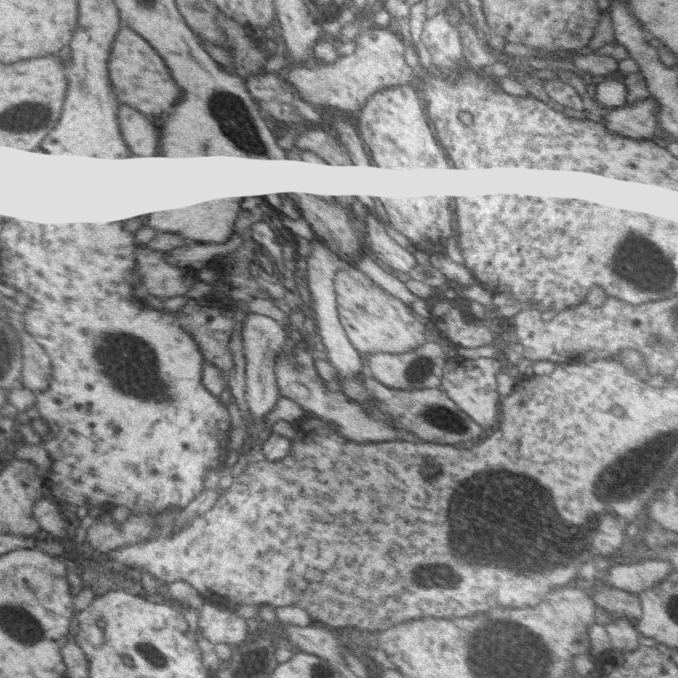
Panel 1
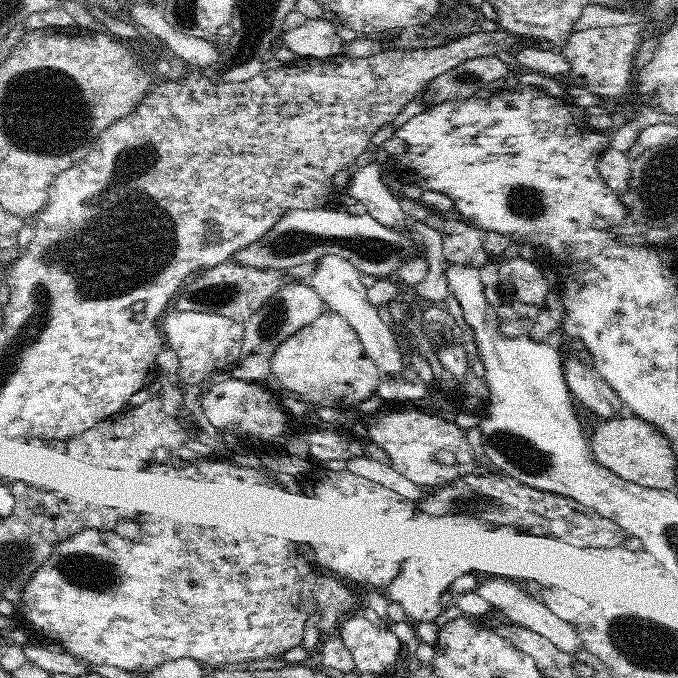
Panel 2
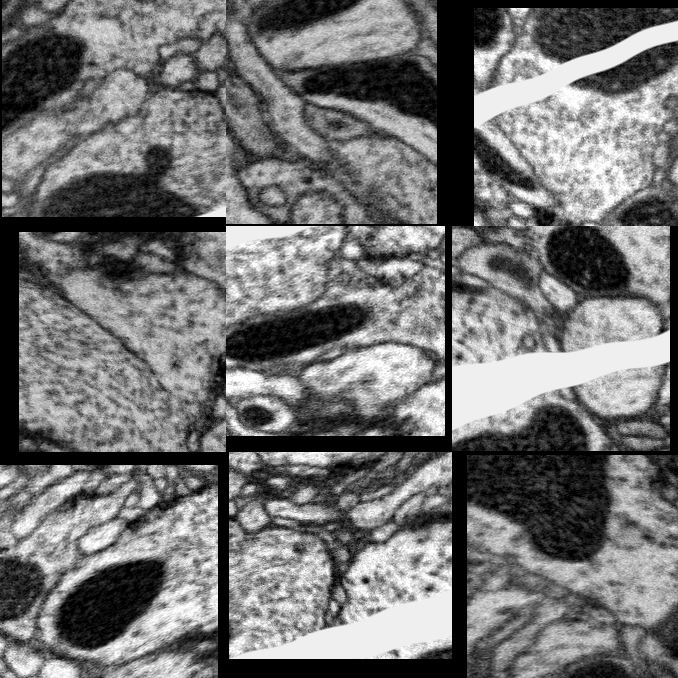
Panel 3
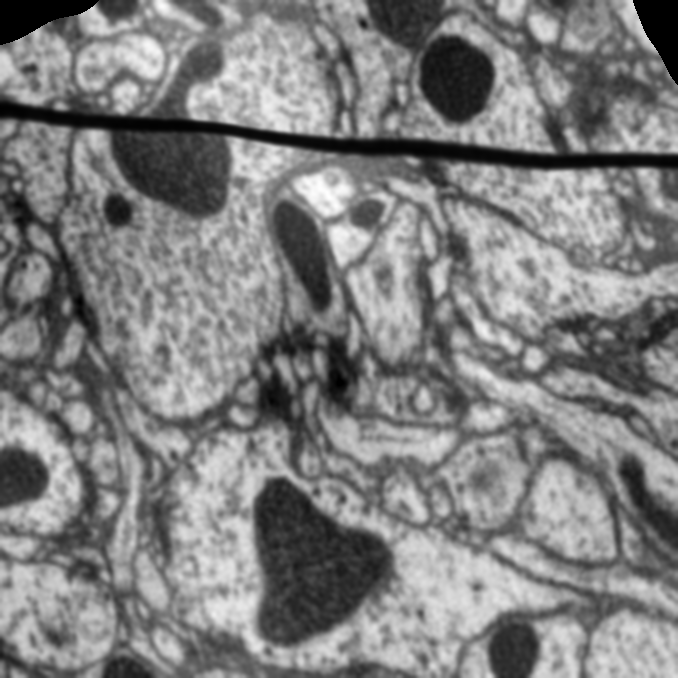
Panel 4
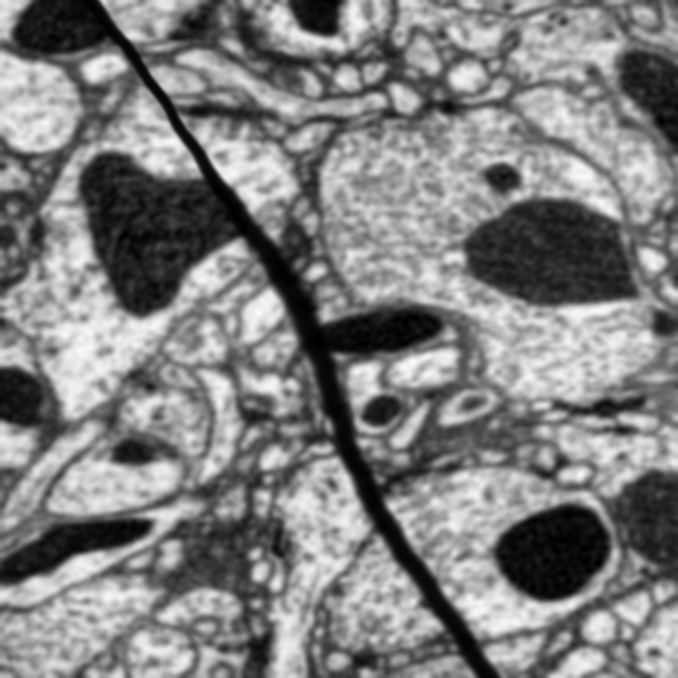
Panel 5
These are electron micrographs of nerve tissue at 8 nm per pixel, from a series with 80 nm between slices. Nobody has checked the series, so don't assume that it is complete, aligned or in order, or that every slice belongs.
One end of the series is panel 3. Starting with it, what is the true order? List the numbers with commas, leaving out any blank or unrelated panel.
3, 5, 4, 1, 2

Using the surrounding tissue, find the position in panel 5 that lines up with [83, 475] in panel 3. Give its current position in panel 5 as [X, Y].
[622, 412]

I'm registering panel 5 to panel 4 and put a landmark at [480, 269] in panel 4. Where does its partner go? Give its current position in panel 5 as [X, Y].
[342, 478]

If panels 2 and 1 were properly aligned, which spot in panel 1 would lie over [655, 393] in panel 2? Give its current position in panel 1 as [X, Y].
[84, 113]

